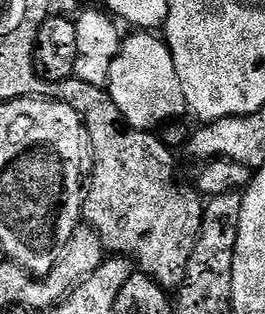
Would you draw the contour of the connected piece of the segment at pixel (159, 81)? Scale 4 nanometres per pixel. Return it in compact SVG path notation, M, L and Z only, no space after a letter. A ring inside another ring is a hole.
M155 33L131 34L135 35L122 40L105 87L129 126L154 132L188 114L185 89L181 89L181 77L177 77L177 65L173 65L166 42Z

